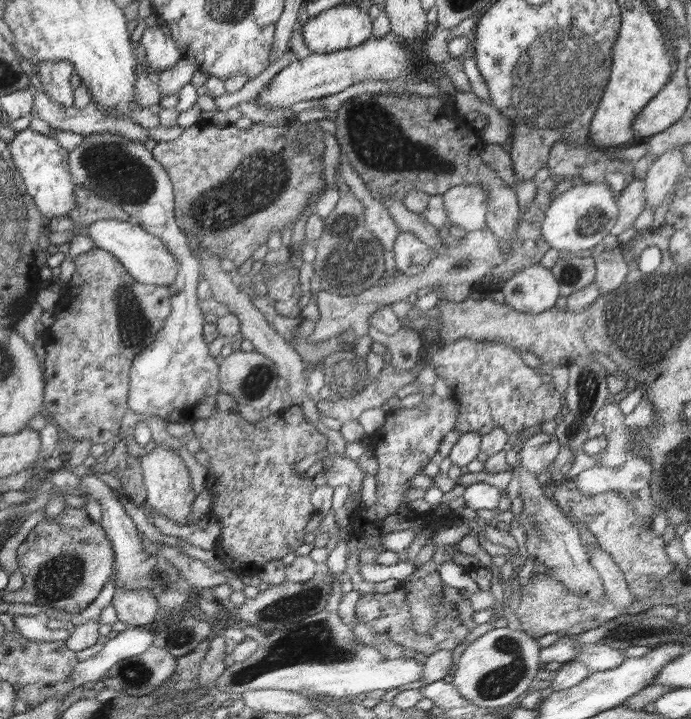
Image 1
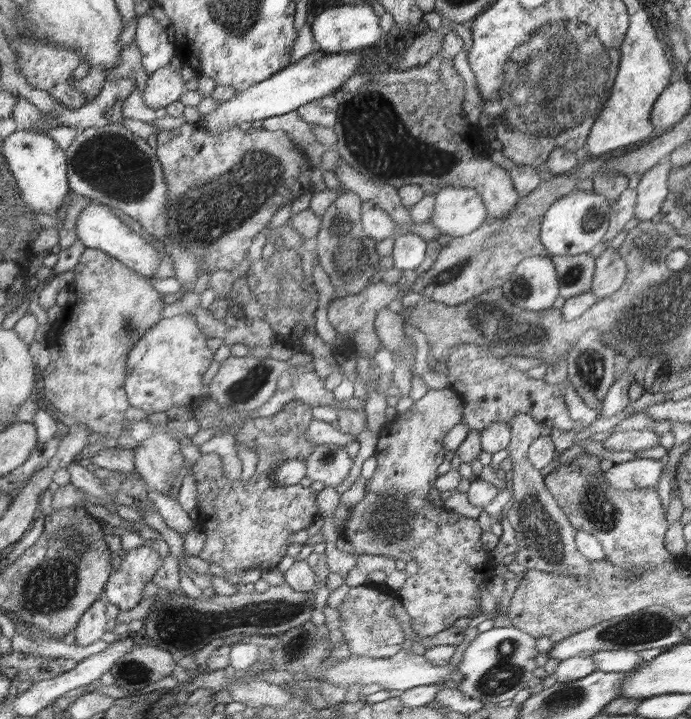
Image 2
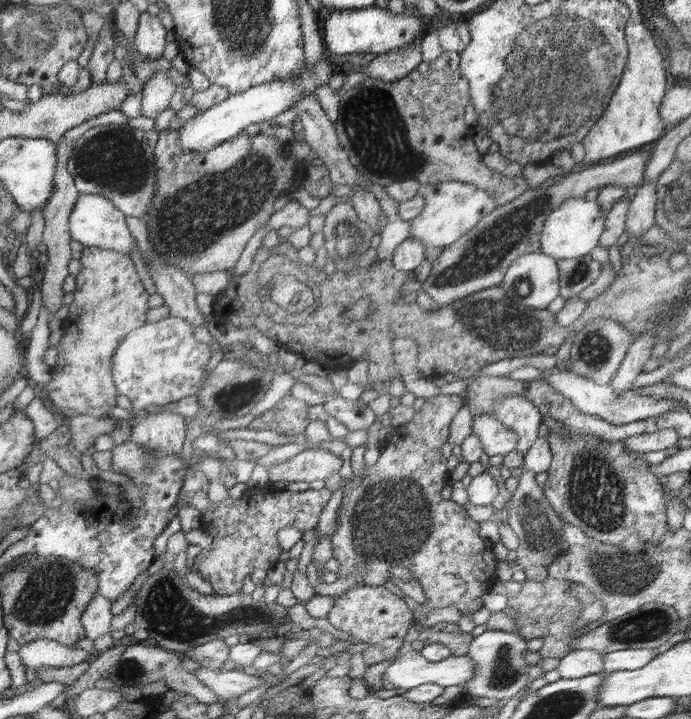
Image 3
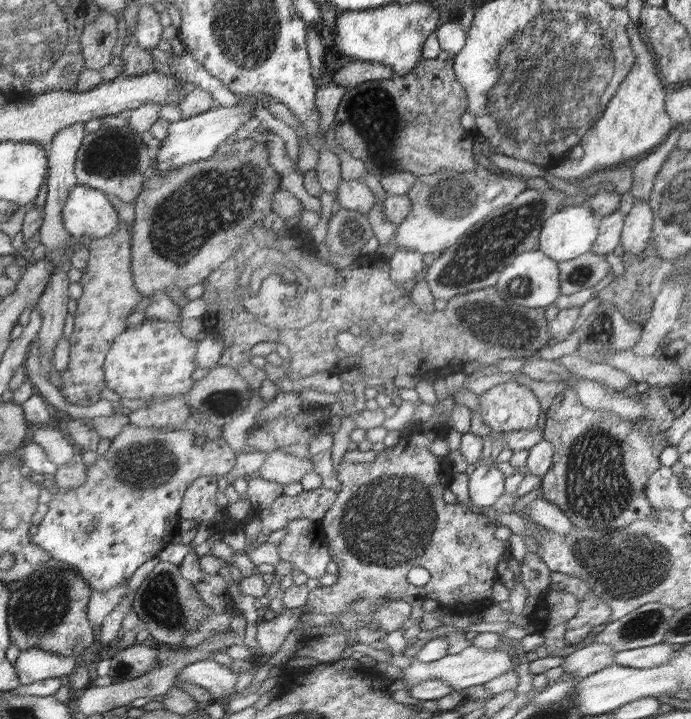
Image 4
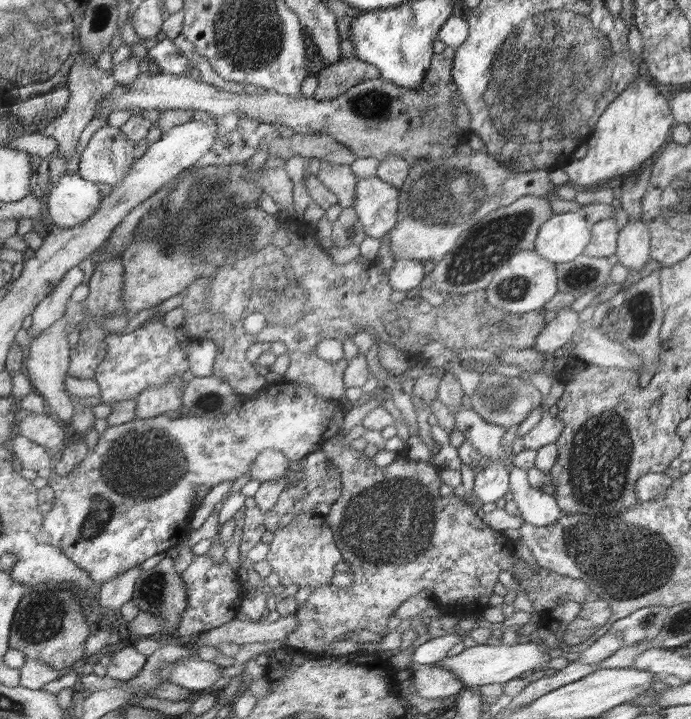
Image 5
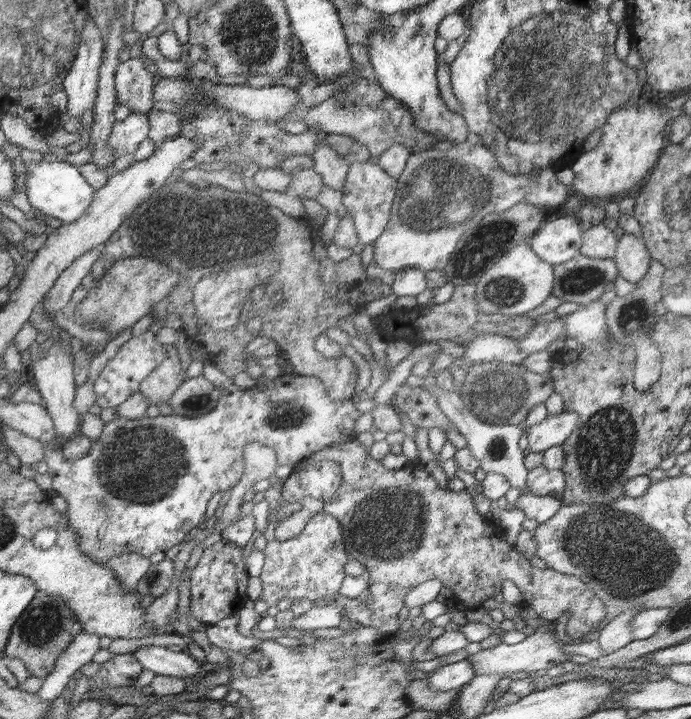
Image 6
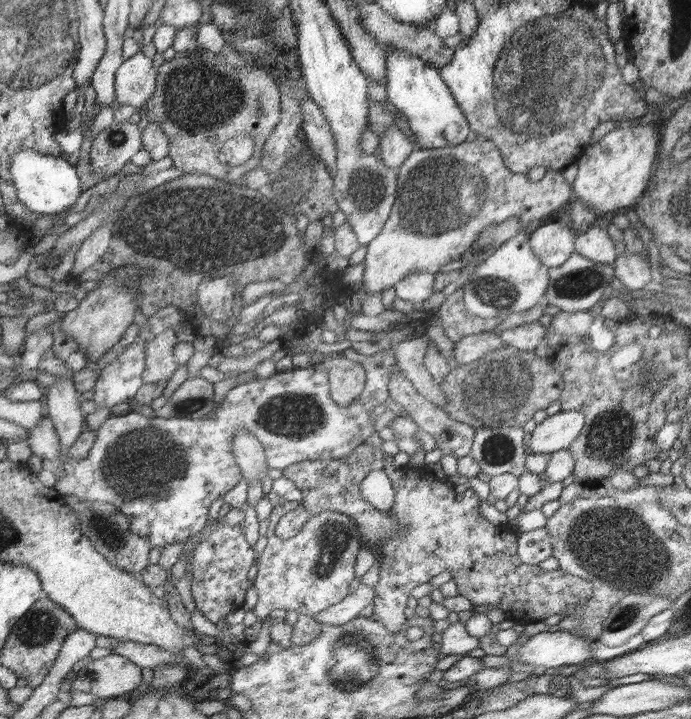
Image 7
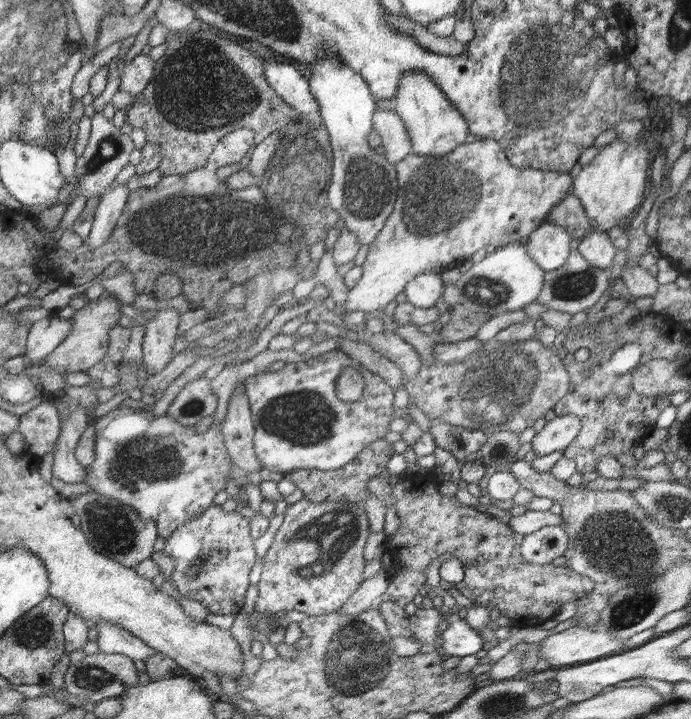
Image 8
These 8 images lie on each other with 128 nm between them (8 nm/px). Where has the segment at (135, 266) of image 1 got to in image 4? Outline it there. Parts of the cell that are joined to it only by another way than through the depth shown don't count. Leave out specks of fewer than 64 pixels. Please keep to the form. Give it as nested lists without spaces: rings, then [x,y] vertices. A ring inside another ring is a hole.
[[[76,184],[68,196],[62,214],[64,228],[71,236],[89,236],[90,241],[96,241],[119,228],[118,212],[106,194]]]

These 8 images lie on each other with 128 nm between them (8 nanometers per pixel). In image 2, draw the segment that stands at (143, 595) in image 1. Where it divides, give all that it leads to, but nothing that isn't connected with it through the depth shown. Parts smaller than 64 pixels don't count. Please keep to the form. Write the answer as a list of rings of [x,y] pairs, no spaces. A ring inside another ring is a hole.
[[[144,545],[126,552],[123,557],[112,552],[111,557],[112,574],[108,578],[105,596],[108,603],[120,611],[131,611],[143,600],[142,591],[162,567],[162,558]]]

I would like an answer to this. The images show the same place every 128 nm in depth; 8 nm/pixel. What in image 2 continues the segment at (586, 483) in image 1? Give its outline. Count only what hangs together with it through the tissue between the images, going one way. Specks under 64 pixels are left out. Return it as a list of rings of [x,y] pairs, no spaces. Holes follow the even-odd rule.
[[[638,458],[616,463],[603,472],[608,486],[620,490],[636,490],[658,484],[665,459]]]

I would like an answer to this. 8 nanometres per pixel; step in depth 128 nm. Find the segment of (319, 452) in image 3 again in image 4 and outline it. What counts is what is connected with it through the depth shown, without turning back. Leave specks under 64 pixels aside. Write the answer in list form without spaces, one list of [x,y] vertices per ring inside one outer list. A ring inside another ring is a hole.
[[[270,451],[258,473],[260,477],[283,486],[300,482],[305,474],[315,471],[311,456],[312,454],[299,458],[282,451]]]

